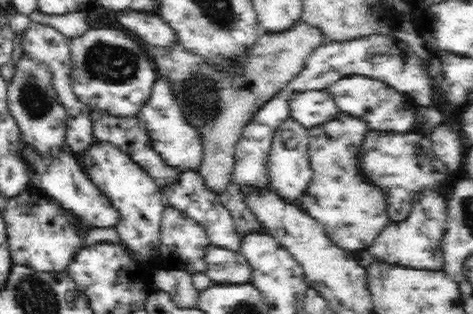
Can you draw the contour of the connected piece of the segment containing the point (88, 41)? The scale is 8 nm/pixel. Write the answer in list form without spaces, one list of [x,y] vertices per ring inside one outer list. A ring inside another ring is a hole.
[[[105,26],[89,29],[83,36],[72,39],[71,51],[72,85],[81,102],[89,105],[91,110],[105,110],[117,117],[139,115],[160,77],[146,43],[125,27]]]

